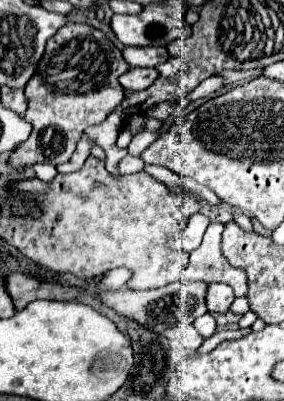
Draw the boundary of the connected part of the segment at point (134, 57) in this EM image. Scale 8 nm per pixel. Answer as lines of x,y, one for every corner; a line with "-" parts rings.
149,46
149,48
125,48
123,58
131,68
155,68
169,58
167,48
163,46

